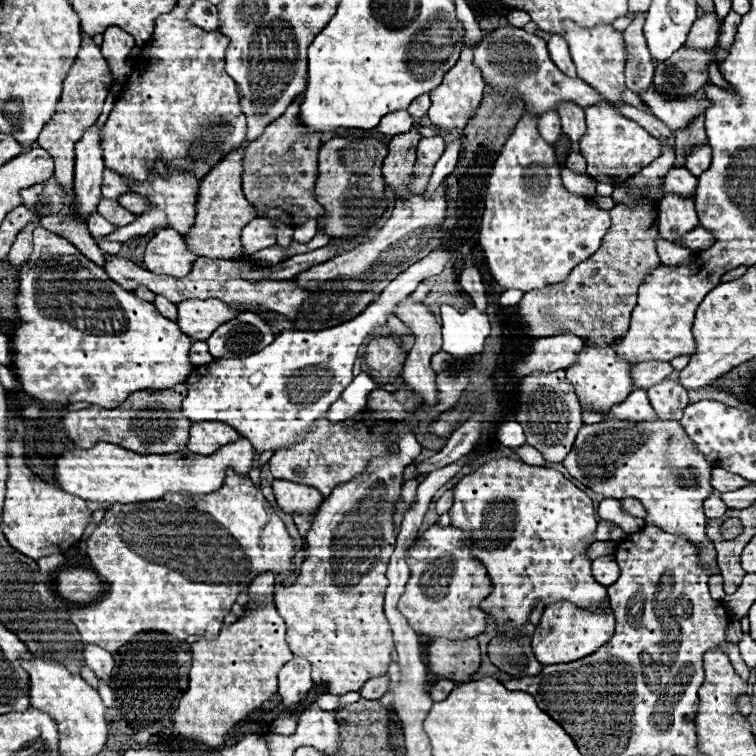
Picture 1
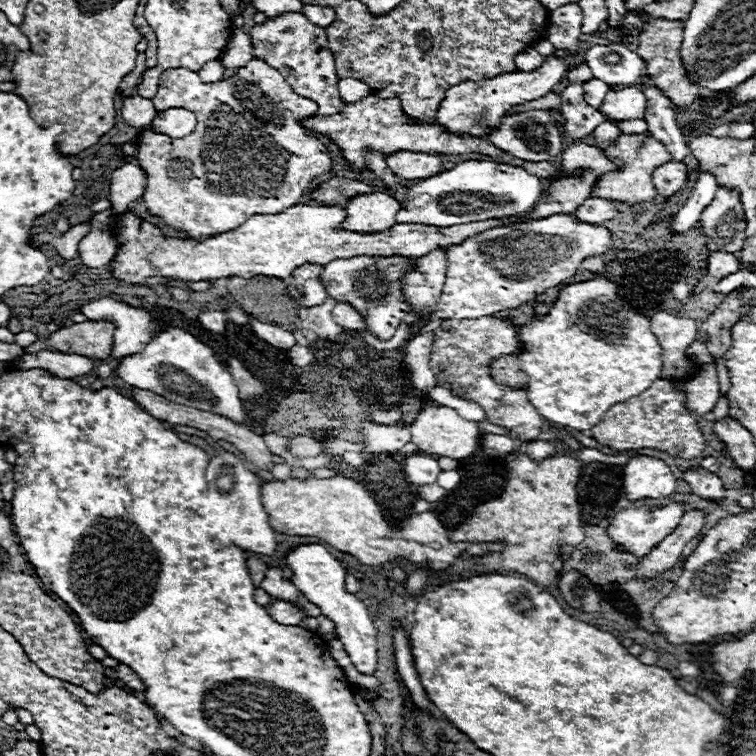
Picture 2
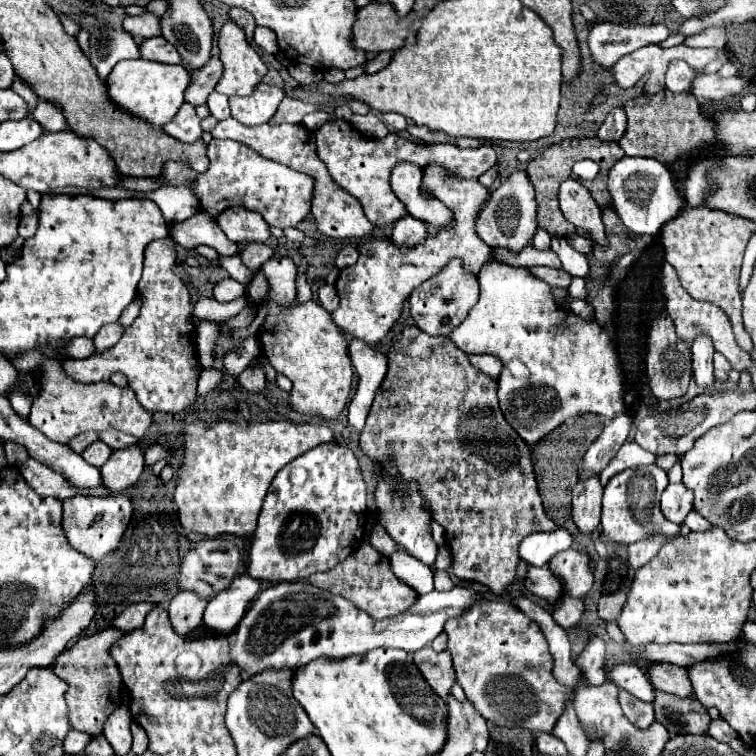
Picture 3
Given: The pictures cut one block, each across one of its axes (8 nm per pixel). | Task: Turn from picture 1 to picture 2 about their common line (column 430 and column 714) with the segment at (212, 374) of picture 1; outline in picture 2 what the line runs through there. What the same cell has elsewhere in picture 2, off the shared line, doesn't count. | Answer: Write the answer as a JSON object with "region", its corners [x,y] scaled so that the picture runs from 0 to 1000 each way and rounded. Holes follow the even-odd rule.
{"region":[[[942,333],[937,341],[937,362],[947,368],[960,368],[976,357],[979,357],[979,344],[966,333]]]}

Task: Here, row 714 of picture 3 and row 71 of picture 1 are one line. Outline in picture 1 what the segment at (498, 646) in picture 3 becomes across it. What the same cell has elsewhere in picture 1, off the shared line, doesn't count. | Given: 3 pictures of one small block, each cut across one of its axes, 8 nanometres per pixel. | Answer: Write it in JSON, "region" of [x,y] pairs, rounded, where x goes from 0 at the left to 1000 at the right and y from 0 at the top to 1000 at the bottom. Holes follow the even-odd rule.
{"region":[[[661,34],[648,48],[643,48],[627,66],[627,82],[640,98],[640,106],[656,119],[656,122],[672,122],[683,119],[696,146],[709,148],[709,153],[735,146],[741,135],[762,135],[765,140],[786,140],[794,135],[802,135],[802,130],[794,127],[780,111],[775,111],[767,103],[751,103],[749,98],[741,98],[735,87],[725,77],[722,56],[706,45],[693,42],[690,37],[677,34]]]}

